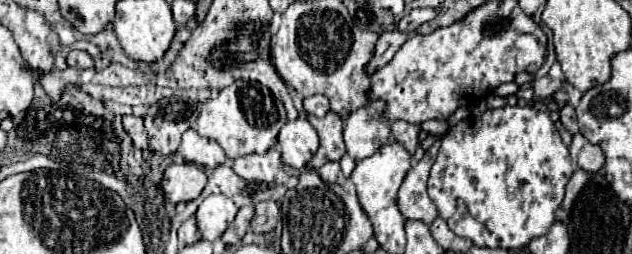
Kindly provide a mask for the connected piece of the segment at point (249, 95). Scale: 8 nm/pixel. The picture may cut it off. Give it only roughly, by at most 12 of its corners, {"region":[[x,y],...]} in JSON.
{"region":[[237,80],[193,128],[235,160],[277,144],[283,102]]}

